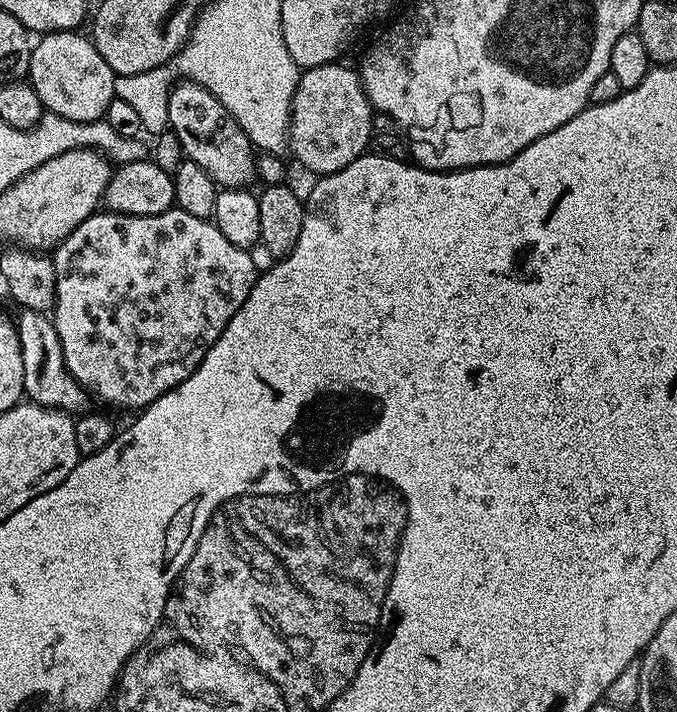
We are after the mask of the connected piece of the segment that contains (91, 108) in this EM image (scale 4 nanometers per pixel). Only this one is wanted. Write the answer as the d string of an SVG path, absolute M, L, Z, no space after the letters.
M79 31L50 32L39 37L35 41L27 79L32 88L37 92L43 107L47 111L58 114L62 118L70 118L74 122L94 122L104 119L110 102L116 99L116 73L106 66L106 58L98 54L98 50L92 45L87 35L79 36Z

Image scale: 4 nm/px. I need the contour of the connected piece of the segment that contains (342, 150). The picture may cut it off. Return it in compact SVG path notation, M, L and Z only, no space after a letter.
M344 62L323 64L301 71L300 81L294 90L292 99L292 117L288 123L288 148L296 155L296 160L304 168L315 174L337 172L358 157L369 151L374 140L372 130L374 109L368 95L364 92L364 83L360 80L359 71L355 67L347 68Z

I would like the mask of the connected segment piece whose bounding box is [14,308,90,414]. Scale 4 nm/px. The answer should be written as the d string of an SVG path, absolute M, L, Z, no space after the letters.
M23 309L15 317L18 338L22 342L22 362L24 363L24 391L27 399L43 407L58 408L69 414L80 414L89 407L89 393L66 370L66 362L62 358L62 346L58 342L56 328L52 324L51 315Z

